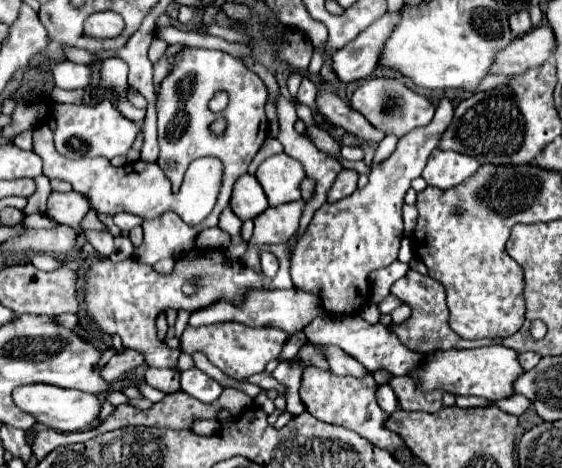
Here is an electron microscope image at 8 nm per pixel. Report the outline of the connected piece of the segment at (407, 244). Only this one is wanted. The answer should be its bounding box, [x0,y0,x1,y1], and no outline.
[397,237,415,263]

